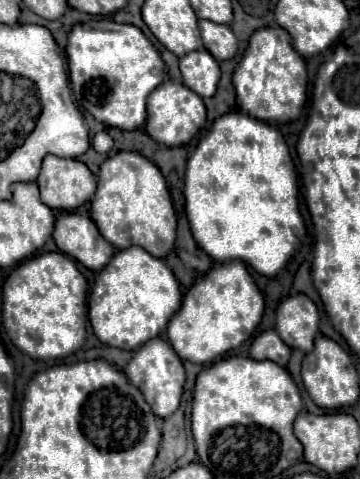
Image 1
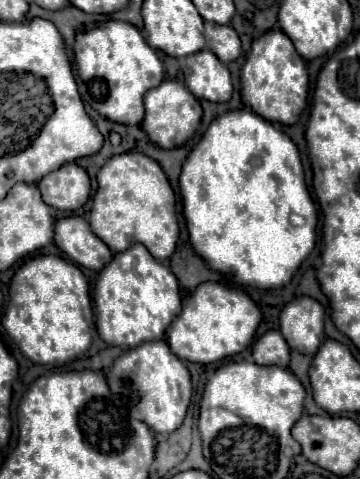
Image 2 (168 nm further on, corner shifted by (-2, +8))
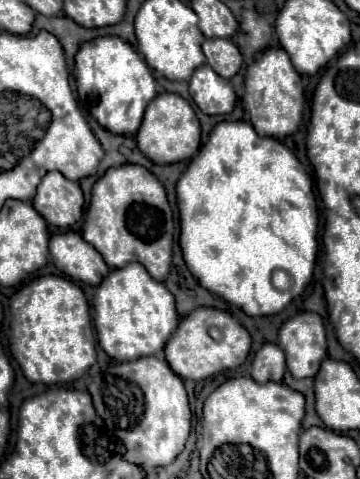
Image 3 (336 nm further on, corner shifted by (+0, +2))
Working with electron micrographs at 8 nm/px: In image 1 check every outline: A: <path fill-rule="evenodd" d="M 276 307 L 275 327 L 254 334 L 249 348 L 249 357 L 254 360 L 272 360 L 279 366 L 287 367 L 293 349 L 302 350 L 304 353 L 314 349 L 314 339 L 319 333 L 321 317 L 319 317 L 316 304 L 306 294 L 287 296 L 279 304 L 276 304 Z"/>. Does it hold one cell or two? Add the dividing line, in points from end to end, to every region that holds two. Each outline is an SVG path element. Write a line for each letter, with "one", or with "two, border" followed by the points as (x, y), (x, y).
A: two, border (275, 327), (274, 329), (281, 339), (292, 349)

